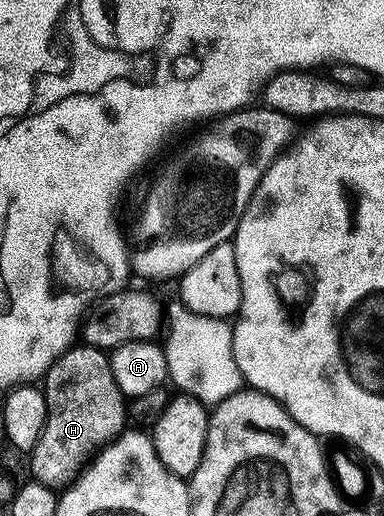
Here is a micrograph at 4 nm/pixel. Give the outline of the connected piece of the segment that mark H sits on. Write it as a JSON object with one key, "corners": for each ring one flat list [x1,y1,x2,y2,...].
{"corners":[[70,346,61,352,43,376,47,421,39,441,28,456,32,478,61,489,127,427,127,397,115,385,109,355,100,347]]}

